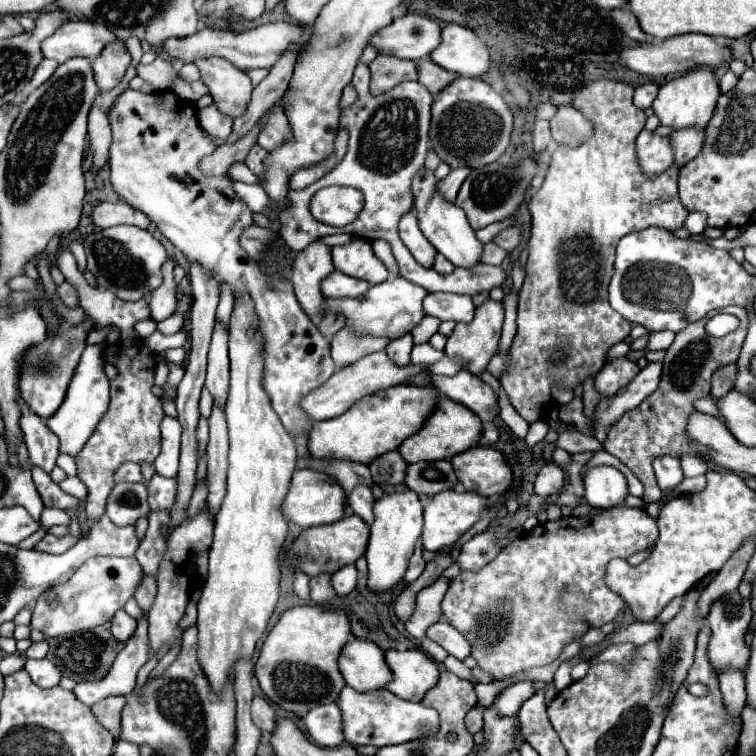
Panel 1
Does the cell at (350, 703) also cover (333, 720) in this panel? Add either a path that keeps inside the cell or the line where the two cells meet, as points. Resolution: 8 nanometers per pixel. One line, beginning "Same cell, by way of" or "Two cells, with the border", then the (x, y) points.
Two cells, with the border (338, 702), (338, 706), (341, 708), (344, 717), (343, 731), (345, 736), (345, 743)

